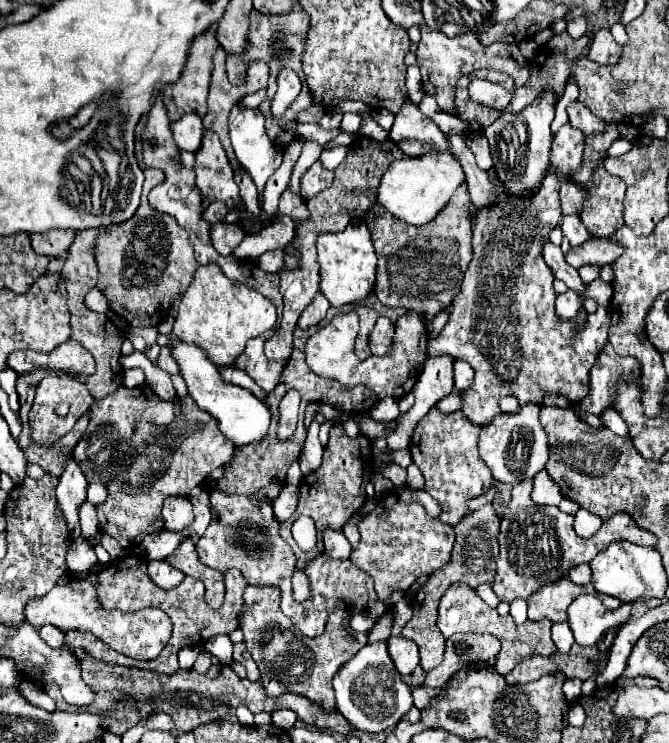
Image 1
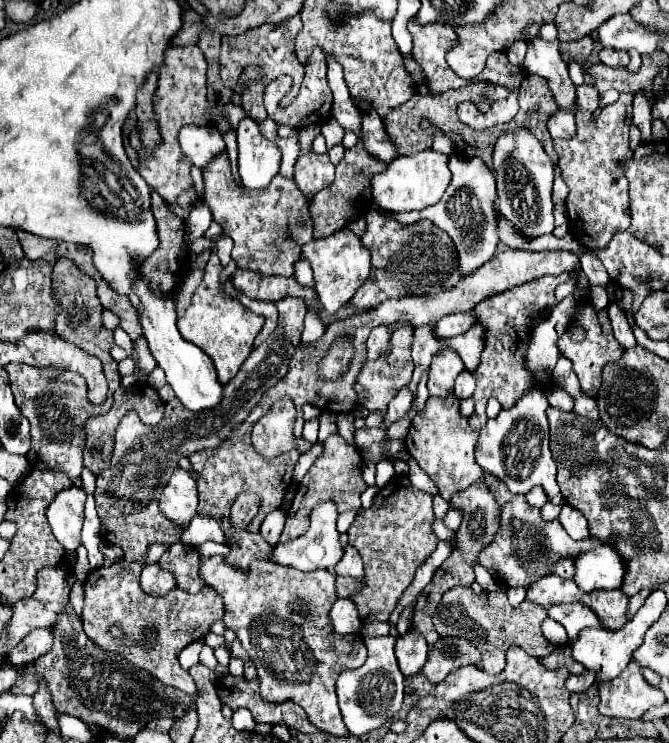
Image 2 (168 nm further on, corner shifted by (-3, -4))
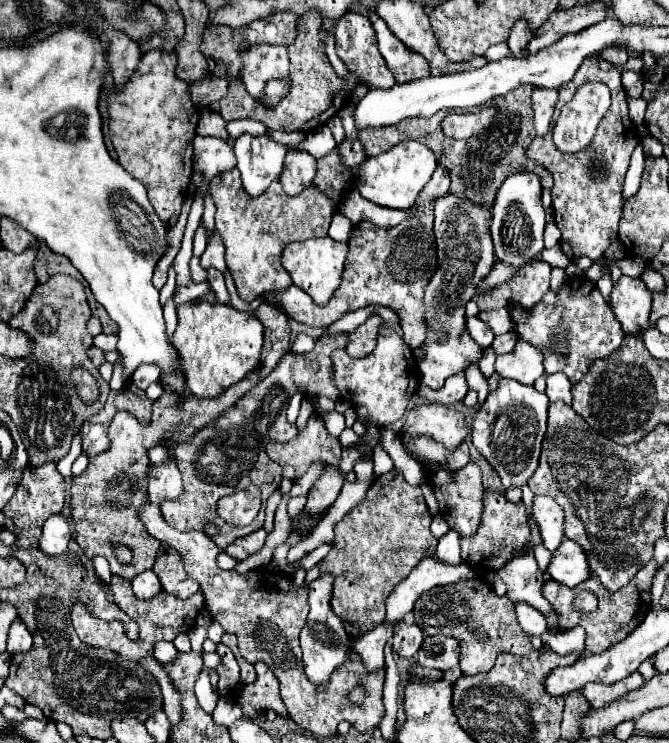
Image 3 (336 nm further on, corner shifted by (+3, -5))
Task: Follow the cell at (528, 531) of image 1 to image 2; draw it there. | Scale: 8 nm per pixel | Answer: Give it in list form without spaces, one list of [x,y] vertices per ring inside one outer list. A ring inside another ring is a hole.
[[[514,495],[512,501],[508,501],[502,507],[502,517],[500,517],[500,529],[494,537],[494,541],[482,549],[480,553],[480,565],[488,569],[488,573],[502,585],[506,587],[524,587],[528,589],[532,583],[538,579],[552,575],[554,565],[560,559],[572,559],[582,553],[588,553],[600,545],[610,545],[616,543],[618,537],[610,535],[608,539],[598,539],[598,537],[588,537],[582,541],[574,541],[566,529],[562,527],[560,519],[554,521],[544,521],[540,509],[530,507],[524,495]]]

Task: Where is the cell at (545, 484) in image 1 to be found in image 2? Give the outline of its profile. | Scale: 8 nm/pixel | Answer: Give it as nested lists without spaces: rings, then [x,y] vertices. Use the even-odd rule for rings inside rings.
[[[536,487],[536,489],[528,491],[526,499],[528,499],[528,503],[530,503],[530,505],[534,505],[534,507],[544,507],[544,505],[548,503],[548,495],[546,495],[546,493],[544,493],[544,489],[540,489],[540,487]]]

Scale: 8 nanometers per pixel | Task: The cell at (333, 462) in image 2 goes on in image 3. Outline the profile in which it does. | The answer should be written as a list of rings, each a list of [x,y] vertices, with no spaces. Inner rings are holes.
[[[312,414],[306,428],[290,442],[272,442],[266,454],[282,466],[282,476],[302,476],[312,462],[340,462],[342,446],[330,436],[318,414]]]

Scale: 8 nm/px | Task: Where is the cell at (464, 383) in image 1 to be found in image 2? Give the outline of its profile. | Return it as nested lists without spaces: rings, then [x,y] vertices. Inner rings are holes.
[[[462,371],[462,373],[456,377],[454,395],[456,395],[458,399],[468,399],[468,397],[472,397],[474,387],[476,387],[476,385],[474,385],[474,377],[472,377],[472,373]]]

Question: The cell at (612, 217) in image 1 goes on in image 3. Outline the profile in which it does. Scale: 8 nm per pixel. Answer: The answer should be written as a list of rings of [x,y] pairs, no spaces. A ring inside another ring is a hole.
[[[596,56],[586,58],[586,62],[582,62],[574,78],[566,82],[564,86],[560,86],[556,112],[560,112],[560,108],[568,100],[572,100],[572,94],[584,82],[604,82],[610,88],[610,96],[612,96],[612,104],[608,112],[604,114],[604,118],[600,120],[590,146],[574,154],[558,152],[552,142],[552,134],[548,132],[546,136],[536,136],[534,142],[526,150],[526,158],[544,166],[554,178],[554,188],[552,188],[554,222],[562,232],[560,248],[572,262],[582,256],[588,256],[592,260],[602,258],[610,242],[618,238],[618,220],[622,214],[622,184],[624,184],[630,156],[634,148],[640,144],[636,126],[628,116],[626,92],[620,84],[620,70],[616,68],[602,70]]]

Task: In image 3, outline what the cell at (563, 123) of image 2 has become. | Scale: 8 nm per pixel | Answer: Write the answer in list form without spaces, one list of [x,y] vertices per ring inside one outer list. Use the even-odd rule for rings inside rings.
[[[540,88],[532,90],[532,110],[534,110],[534,126],[536,134],[542,136],[550,130],[550,118],[554,114],[554,106],[558,102],[558,90]]]

